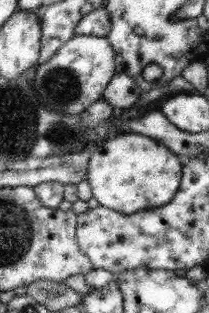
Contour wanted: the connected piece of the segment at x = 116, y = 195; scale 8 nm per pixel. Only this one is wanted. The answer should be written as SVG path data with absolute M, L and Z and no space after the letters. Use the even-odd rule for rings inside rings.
M121 134L119 138L113 135L115 140L111 140L112 136L93 147L86 172L93 198L101 206L124 215L170 204L181 188L184 160L147 135Z

